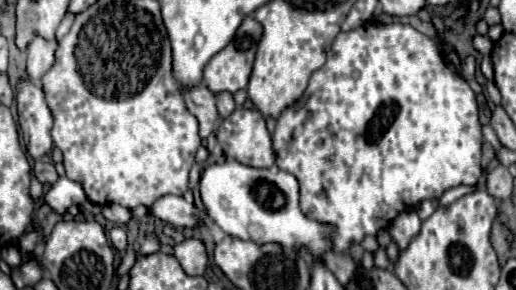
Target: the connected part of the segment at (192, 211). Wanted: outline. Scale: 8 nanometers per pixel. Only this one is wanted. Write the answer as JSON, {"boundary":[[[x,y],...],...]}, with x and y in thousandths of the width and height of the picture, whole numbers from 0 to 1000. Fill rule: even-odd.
{"boundary":[[[316,676],[293,710],[293,738],[343,786],[378,786],[393,766],[390,724],[355,676]]]}

